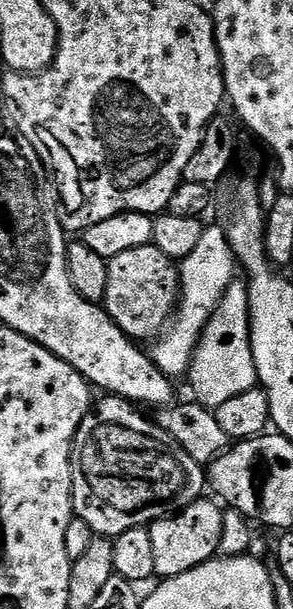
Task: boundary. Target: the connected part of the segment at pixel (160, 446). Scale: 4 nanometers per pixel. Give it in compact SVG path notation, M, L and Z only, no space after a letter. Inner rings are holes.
M115 396L101 399L84 415L72 441L72 512L86 520L93 535L114 540L122 532L147 527L167 511L164 509L183 492L188 482L189 463L172 437L151 417L143 418L133 403Z

